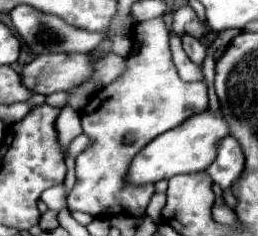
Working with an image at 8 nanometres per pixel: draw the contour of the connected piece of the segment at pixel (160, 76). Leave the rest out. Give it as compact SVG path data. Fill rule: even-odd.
M162 18L138 22L132 34L136 44L126 56L128 70L122 78L92 96L92 100L80 110L84 134L92 138L92 144L76 156L76 184L67 197L69 210L82 210L92 216L110 216L110 210L114 214L144 214L154 194L154 186L148 184L134 188L126 184L126 170L134 154L156 136L180 126L190 116L208 108L206 80L184 82L178 76L168 46L168 30Z

